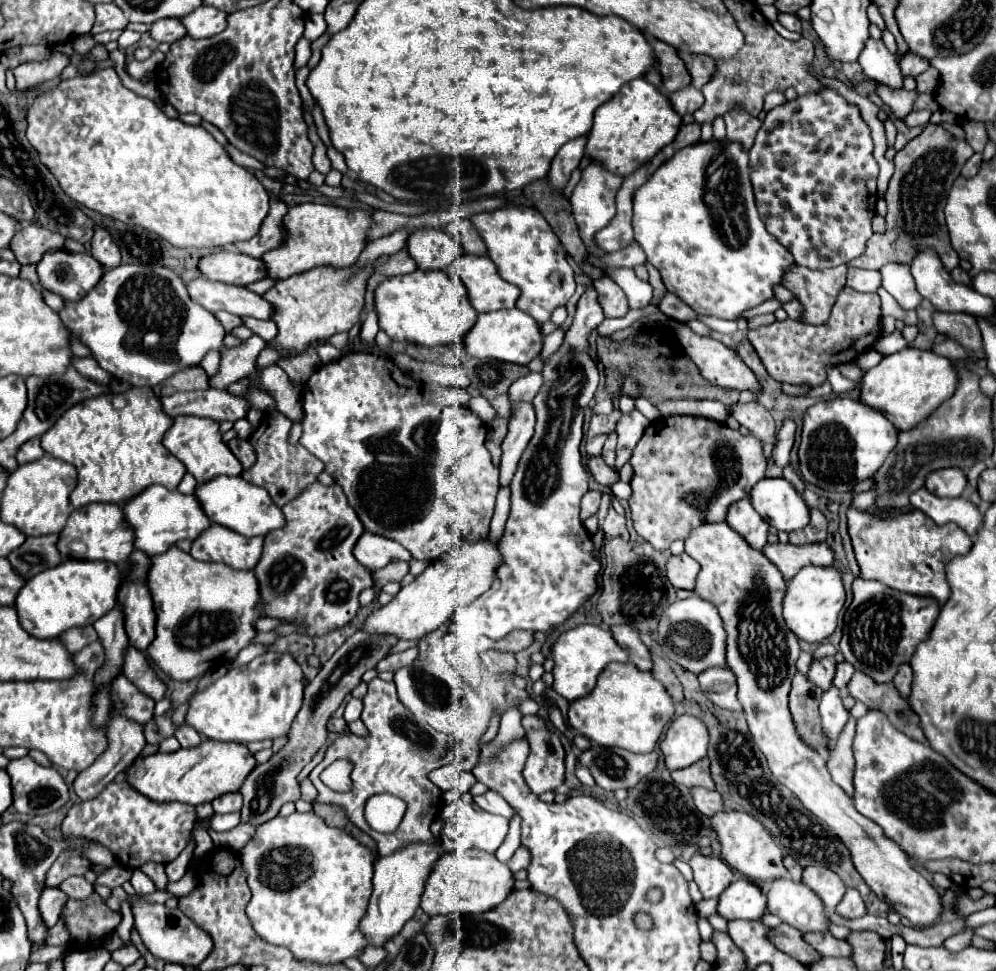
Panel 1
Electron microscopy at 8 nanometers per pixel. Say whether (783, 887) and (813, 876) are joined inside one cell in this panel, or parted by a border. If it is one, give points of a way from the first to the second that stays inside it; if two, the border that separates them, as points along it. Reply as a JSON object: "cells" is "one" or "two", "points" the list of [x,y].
{"cells":"two","points":[[802,881],[820,897],[821,903],[824,903],[824,908],[827,911]]}

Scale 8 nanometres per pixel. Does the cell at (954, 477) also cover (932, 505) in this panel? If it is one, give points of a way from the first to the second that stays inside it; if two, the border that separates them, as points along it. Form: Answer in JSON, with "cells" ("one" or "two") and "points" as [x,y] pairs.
{"cells":"two","points":[[925,487],[932,494],[935,494],[939,497],[959,498],[960,496],[965,495]]}

